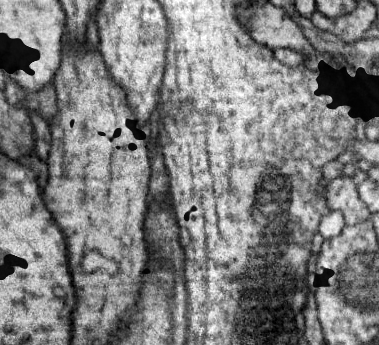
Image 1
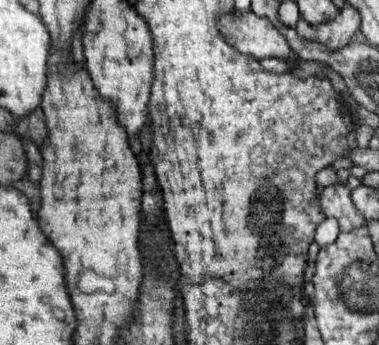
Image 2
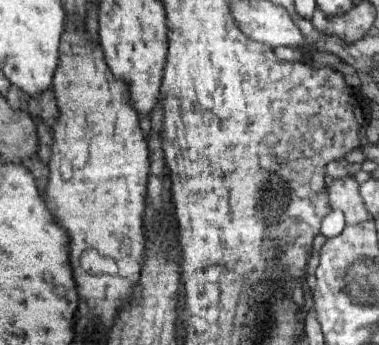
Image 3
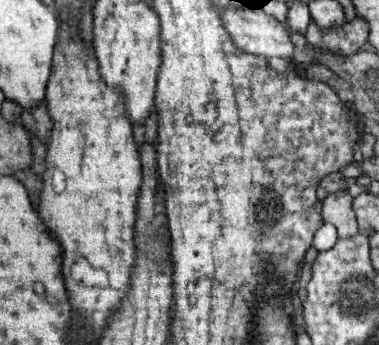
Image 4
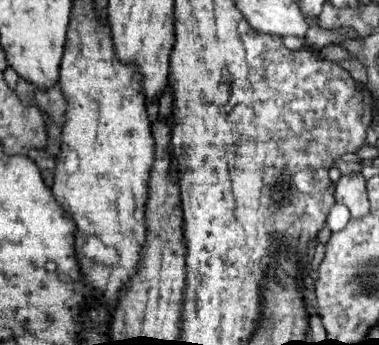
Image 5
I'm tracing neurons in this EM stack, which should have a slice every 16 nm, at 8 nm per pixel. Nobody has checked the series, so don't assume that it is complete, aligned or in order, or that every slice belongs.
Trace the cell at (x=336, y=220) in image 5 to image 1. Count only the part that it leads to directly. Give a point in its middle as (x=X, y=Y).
(x=333, y=224)

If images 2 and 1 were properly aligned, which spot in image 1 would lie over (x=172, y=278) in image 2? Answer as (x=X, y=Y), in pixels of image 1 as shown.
(x=175, y=262)

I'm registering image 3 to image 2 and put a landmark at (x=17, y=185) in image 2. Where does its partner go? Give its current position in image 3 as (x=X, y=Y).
(x=25, y=162)

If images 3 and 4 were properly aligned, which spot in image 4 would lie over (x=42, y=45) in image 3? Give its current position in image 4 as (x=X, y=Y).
(x=36, y=56)

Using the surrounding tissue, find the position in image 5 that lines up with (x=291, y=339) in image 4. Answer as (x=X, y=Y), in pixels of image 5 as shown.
(x=302, y=319)

